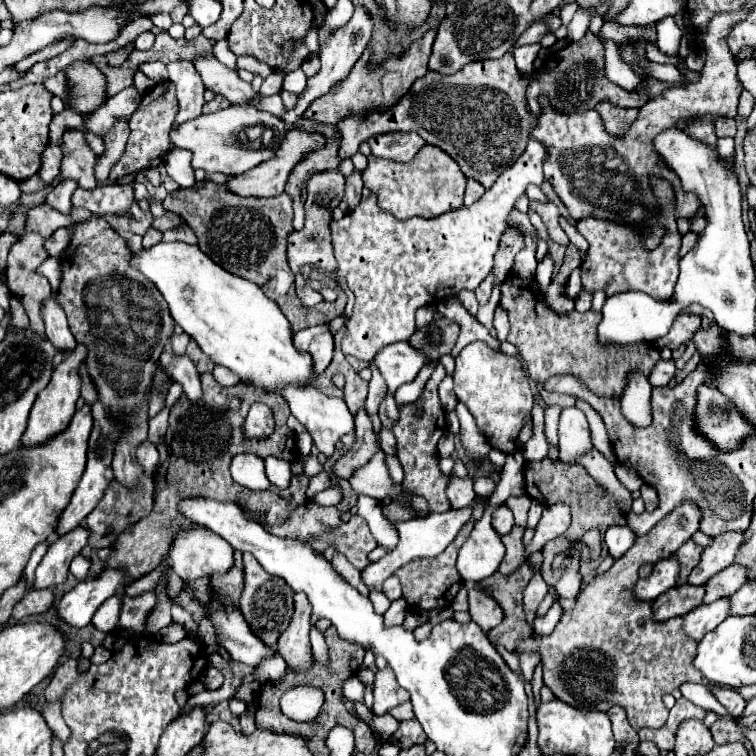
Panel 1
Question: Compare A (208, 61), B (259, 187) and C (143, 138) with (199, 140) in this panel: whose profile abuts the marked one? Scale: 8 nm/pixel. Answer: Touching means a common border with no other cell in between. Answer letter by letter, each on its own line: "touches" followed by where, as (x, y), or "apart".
A: touches (239, 104)
B: touches (265, 160)
C: touches (168, 136)

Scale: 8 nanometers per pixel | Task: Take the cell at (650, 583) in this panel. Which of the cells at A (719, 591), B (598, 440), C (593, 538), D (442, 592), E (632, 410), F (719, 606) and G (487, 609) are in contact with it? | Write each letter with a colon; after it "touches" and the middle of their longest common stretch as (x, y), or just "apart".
A: apart
B: apart
C: apart
D: apart
E: apart
F: apart
G: apart

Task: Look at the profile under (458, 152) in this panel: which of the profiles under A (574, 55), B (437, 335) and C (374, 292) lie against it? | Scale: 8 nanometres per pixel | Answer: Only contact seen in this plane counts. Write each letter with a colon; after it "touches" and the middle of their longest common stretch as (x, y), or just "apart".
A: touches (526, 100)
B: apart
C: touches (508, 165)

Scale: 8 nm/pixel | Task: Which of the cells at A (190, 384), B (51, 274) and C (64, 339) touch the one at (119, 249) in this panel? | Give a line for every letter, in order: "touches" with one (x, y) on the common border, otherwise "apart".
A: touches (161, 354)
B: touches (61, 276)
C: touches (67, 319)

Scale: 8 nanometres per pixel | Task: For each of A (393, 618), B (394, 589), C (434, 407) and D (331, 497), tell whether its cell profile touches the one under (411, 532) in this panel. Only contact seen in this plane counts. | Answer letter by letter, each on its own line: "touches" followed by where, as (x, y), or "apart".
A: apart
B: touches (385, 580)
C: touches (440, 512)
D: apart

